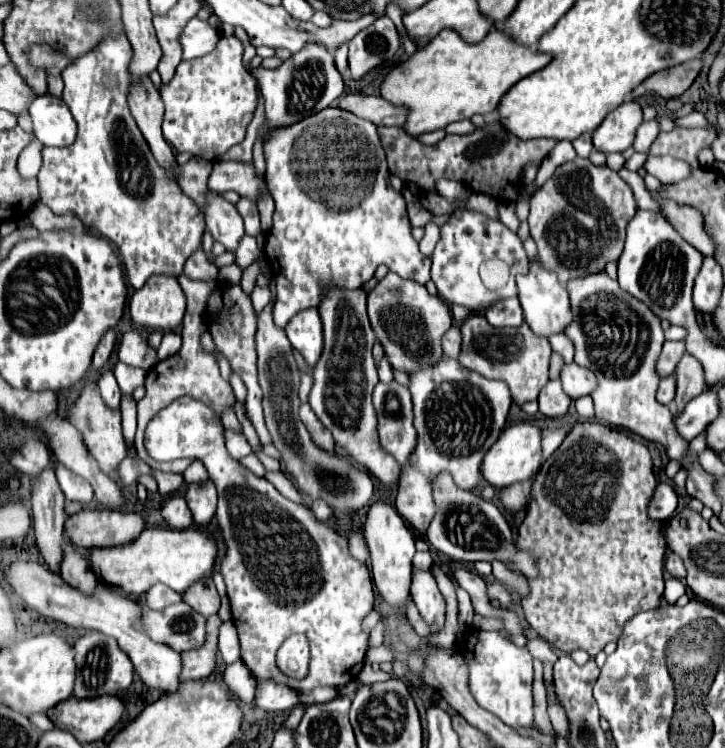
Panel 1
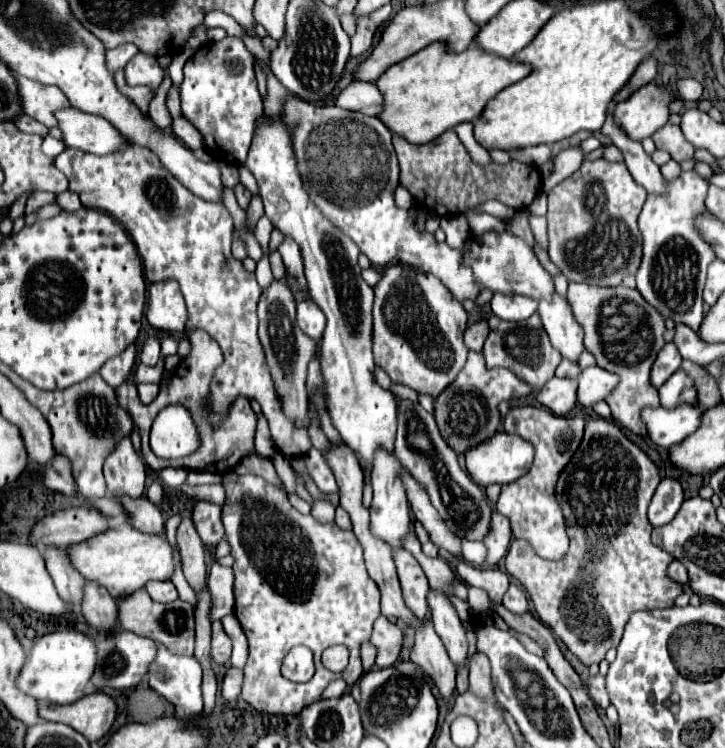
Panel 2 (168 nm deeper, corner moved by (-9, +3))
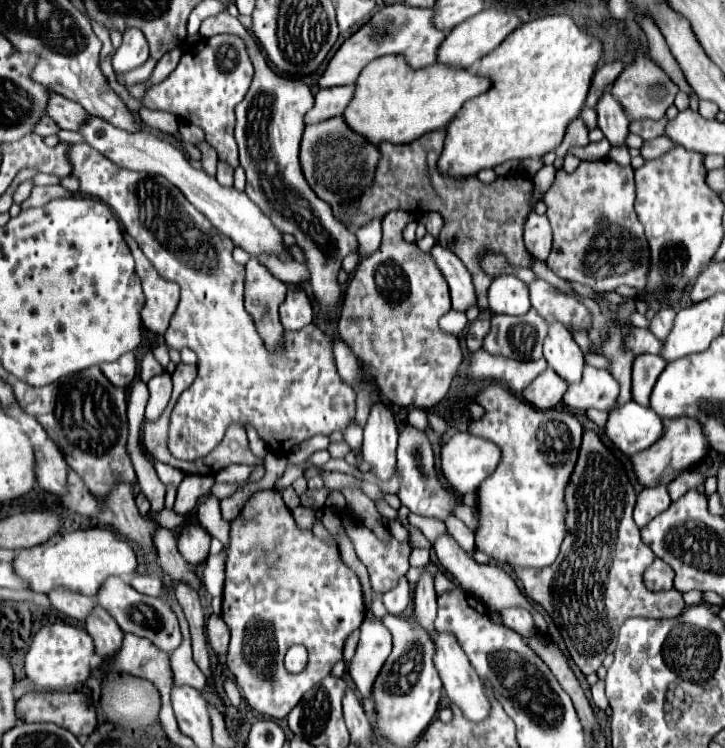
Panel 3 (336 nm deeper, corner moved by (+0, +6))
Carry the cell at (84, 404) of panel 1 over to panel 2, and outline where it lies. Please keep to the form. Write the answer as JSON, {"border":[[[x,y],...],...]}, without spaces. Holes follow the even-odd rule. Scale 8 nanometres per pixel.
{"border":[[[130,438],[120,440],[112,454],[104,462],[104,478],[108,486],[108,496],[138,498],[146,488],[146,464],[142,456],[132,448]]]}

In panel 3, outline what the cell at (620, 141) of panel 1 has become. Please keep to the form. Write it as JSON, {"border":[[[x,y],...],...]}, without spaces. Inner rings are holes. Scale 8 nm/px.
{"border":[[[641,51],[635,57],[635,61],[629,63],[629,67],[625,67],[623,75],[619,75],[619,79],[611,85],[611,95],[621,103],[631,121],[643,121],[643,119],[657,121],[665,117],[665,111],[667,107],[673,105],[677,91],[679,87],[665,75],[665,71],[655,61],[651,61],[649,55],[643,55]]]}

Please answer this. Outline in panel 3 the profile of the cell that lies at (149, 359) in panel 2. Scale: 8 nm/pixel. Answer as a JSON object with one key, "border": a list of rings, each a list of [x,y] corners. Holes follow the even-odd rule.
{"border":[[[151,351],[145,353],[145,357],[143,357],[141,365],[139,365],[139,377],[141,377],[143,381],[149,381],[153,375],[157,375],[157,373],[161,373],[161,371],[163,371],[163,367],[155,361],[153,353],[151,353]]]}

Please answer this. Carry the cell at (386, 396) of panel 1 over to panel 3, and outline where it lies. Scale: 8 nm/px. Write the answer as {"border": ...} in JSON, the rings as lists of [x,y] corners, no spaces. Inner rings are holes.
{"border":[[[403,421],[403,429],[399,431],[397,473],[401,477],[401,489],[397,497],[401,499],[401,505],[405,505],[409,511],[417,515],[445,521],[449,515],[453,515],[453,509],[463,503],[461,495],[457,495],[451,487],[447,487],[447,483],[439,475],[439,469],[435,467],[435,453],[429,433],[415,429],[409,421]]]}

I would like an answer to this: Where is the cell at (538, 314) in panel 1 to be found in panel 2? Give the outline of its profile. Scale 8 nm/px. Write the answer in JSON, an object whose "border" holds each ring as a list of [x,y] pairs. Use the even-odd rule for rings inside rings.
{"border":[[[554,292],[552,302],[540,300],[538,314],[542,318],[544,330],[550,336],[552,346],[562,354],[562,358],[576,362],[584,350],[584,342],[582,342],[582,328],[576,322],[568,302]]]}

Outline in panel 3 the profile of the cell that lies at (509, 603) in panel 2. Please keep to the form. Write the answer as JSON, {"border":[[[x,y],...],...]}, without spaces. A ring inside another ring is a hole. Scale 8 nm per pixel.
{"border":[[[507,607],[507,609],[501,609],[499,613],[503,615],[503,625],[509,629],[515,629],[523,639],[527,639],[527,635],[531,635],[531,631],[535,629],[531,613],[523,607]]]}

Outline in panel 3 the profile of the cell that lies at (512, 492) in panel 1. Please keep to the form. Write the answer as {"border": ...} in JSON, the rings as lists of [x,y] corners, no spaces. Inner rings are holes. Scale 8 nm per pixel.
{"border":[[[487,385],[477,395],[477,403],[485,407],[485,415],[469,425],[469,433],[487,437],[497,443],[503,451],[503,459],[499,467],[481,483],[479,487],[479,513],[481,527],[477,531],[477,547],[485,551],[489,557],[517,567],[547,567],[557,559],[559,545],[567,535],[563,515],[563,491],[567,487],[567,479],[571,475],[571,467],[575,467],[575,459],[579,453],[579,443],[583,435],[583,427],[573,413],[567,409],[551,409],[543,411],[533,405],[523,403],[513,393],[505,391],[499,385]]]}

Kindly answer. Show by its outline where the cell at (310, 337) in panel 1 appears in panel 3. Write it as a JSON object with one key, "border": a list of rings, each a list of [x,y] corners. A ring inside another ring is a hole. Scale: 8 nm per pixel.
{"border":[[[299,289],[289,291],[287,299],[283,301],[283,307],[279,309],[279,315],[287,331],[299,331],[305,325],[313,323],[311,299],[305,295],[305,291],[299,291]]]}

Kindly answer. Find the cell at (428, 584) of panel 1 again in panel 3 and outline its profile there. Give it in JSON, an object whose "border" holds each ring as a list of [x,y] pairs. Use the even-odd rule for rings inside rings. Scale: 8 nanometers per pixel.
{"border":[[[435,633],[433,637],[435,641],[435,667],[439,671],[439,677],[443,681],[443,687],[447,691],[447,697],[461,707],[463,715],[467,715],[467,719],[471,721],[479,721],[479,719],[485,719],[487,713],[489,713],[489,703],[487,703],[487,697],[483,695],[483,685],[481,685],[481,679],[475,675],[475,669],[471,667],[467,655],[461,651],[455,635],[451,633]]]}

